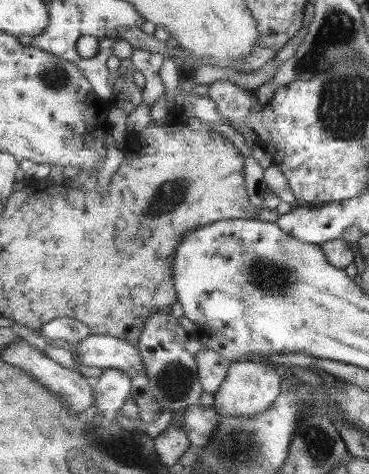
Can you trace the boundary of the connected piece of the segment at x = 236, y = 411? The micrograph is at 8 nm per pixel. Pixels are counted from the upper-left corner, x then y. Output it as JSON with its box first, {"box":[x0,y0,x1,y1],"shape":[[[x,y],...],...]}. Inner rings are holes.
{"box":[213,361,284,418],"shape":[[[233,361],[227,377],[214,396],[213,407],[222,417],[253,418],[273,408],[282,392],[284,373],[266,362]]]}

